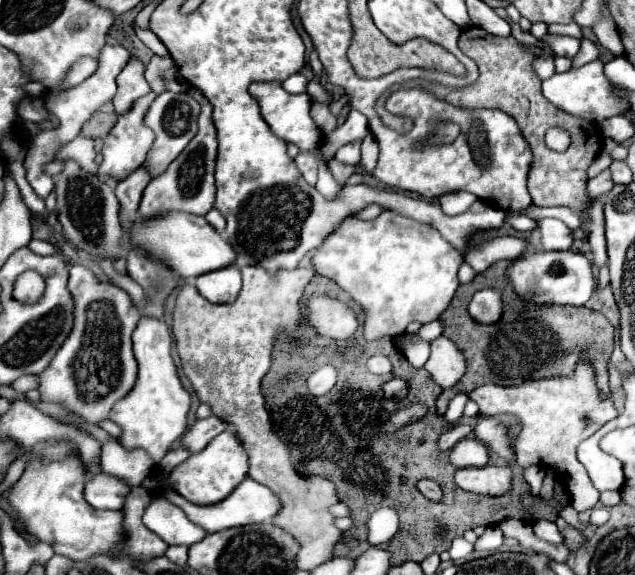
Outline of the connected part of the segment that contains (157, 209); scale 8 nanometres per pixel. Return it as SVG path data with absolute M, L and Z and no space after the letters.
M194 87L188 89L188 95L194 97L200 103L200 117L198 117L198 133L190 141L190 145L180 153L178 161L162 173L162 177L156 177L148 183L144 189L142 201L140 201L140 219L148 221L150 217L164 215L168 211L188 211L194 215L206 215L214 207L216 199L216 185L214 185L214 165L216 165L216 153L218 153L218 141L216 141L216 127L212 123L212 105L210 101Z

